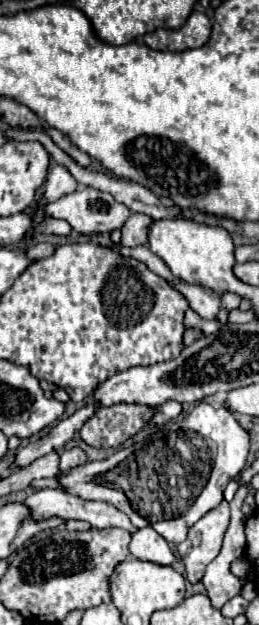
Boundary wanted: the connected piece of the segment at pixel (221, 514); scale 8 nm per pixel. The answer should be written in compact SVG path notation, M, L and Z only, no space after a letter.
M223 500L217 508L207 512L191 530L185 542L177 546L177 554L185 562L187 580L197 584L205 576L205 568L221 552L223 534L229 526L229 504Z

